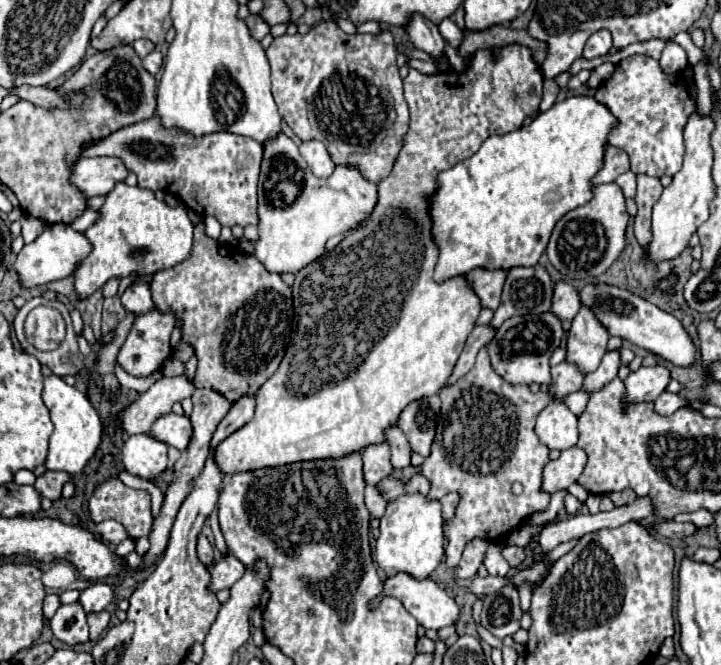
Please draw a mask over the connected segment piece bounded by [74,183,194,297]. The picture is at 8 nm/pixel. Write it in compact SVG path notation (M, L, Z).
M116 183L106 195L106 203L100 209L102 217L96 225L84 231L94 245L92 253L76 269L76 291L80 297L92 295L112 277L126 277L130 273L146 275L168 269L184 259L192 251L194 225L188 217L186 205L170 207L154 197L154 191Z

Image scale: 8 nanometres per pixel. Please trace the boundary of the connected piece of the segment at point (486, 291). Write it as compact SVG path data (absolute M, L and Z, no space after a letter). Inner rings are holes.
M482 267L468 273L468 281L474 285L474 291L482 301L482 307L490 307L494 311L498 309L506 275L508 271L484 271Z

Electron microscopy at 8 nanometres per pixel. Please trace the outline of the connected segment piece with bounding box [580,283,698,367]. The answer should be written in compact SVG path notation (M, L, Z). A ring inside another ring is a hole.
M604 283L586 285L580 291L580 297L582 297L582 303L586 307L590 307L598 315L598 319L608 327L610 335L620 335L622 339L628 339L630 343L634 343L642 349L648 349L648 351L656 353L658 357L662 357L674 365L680 365L680 367L692 367L696 363L698 349L692 343L686 329L682 327L682 323L674 315L658 309L656 305L648 303L646 299L636 297L630 291L624 291L624 289L618 289L612 285L604 285Z

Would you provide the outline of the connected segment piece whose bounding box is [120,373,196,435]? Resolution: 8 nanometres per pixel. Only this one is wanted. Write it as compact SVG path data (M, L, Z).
M184 373L178 377L162 377L146 393L142 393L138 401L120 413L122 429L126 435L146 433L158 417L172 413L172 405L190 397L194 389L194 381L186 379Z

